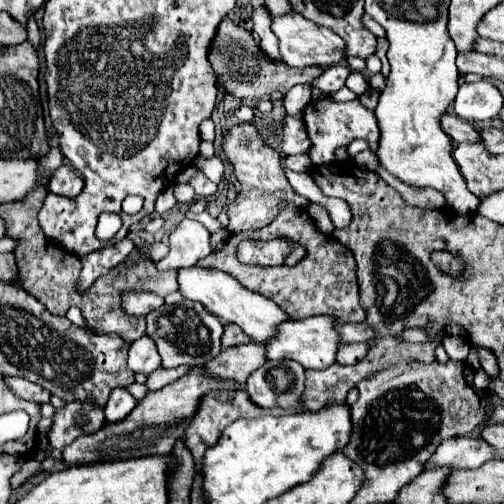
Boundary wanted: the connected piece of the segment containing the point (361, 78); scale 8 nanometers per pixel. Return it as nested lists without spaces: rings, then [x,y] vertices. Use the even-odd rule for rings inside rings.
[[[352,72],[352,74],[348,76],[348,80],[346,80],[346,86],[348,86],[350,90],[354,90],[358,96],[364,94],[364,92],[370,88],[368,78],[366,78],[362,72]]]

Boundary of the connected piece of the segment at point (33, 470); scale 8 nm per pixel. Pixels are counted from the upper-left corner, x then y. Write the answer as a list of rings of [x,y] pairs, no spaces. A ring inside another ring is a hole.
[[[26,460],[26,462],[22,464],[22,468],[14,474],[14,478],[12,478],[12,486],[18,488],[24,480],[28,480],[28,478],[40,474],[40,472],[42,472],[42,470],[40,470],[40,462],[38,462],[38,460]]]

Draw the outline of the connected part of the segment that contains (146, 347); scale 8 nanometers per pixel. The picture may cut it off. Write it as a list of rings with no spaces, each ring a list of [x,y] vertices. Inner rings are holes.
[[[142,336],[140,340],[130,344],[128,350],[128,366],[136,374],[152,374],[154,370],[160,368],[160,356],[156,352],[154,342],[148,336]]]

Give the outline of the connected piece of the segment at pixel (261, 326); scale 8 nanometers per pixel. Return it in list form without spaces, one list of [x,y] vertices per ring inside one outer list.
[[[198,266],[180,268],[178,270],[178,290],[182,292],[184,298],[202,302],[204,308],[208,308],[220,320],[238,324],[254,344],[266,346],[274,336],[278,336],[278,326],[282,322],[290,320],[290,316],[284,310],[280,310],[272,300],[268,300],[266,296],[262,296],[258,292],[250,292],[248,288],[238,284],[236,278],[232,278],[230,274],[226,274],[222,270],[198,268]]]

